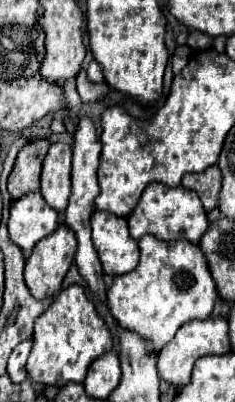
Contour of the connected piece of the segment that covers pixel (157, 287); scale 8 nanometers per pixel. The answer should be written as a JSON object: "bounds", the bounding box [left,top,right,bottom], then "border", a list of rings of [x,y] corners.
{"bounds":[108,234,218,352],"border":[[[152,234],[142,236],[138,244],[140,264],[132,272],[116,276],[114,284],[108,288],[108,306],[120,326],[138,332],[160,352],[184,322],[194,318],[206,320],[212,314],[218,288],[198,244],[186,240],[162,242],[152,238]]]}

